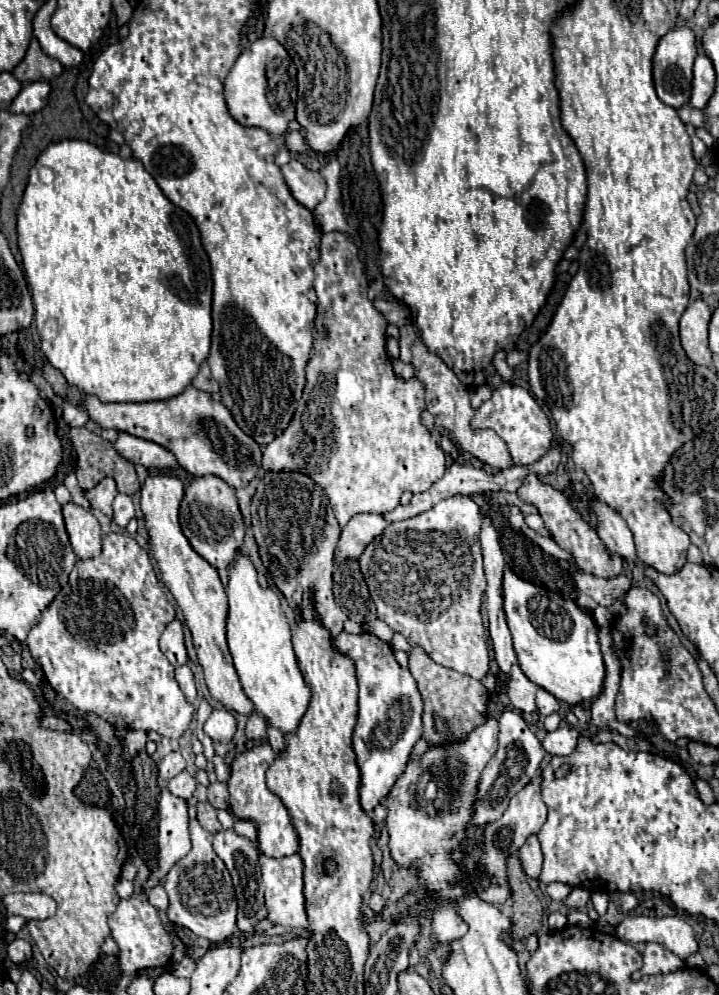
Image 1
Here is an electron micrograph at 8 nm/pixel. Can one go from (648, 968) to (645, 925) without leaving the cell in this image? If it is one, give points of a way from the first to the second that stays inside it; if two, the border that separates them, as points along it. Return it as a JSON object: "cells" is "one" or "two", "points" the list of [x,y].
{"cells":"two","points":[[646,943],[657,942],[662,944],[666,950],[685,960]]}

